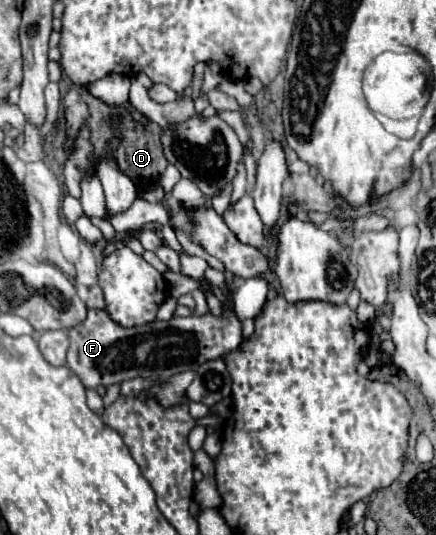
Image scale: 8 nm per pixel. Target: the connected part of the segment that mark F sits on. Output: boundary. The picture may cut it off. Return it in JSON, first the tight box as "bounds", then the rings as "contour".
{"bounds":[68,293,242,389],"contour":[[[228,293],[228,309],[224,317],[218,319],[210,313],[202,317],[172,317],[170,321],[152,321],[138,327],[122,327],[114,323],[106,311],[88,309],[88,317],[68,329],[70,349],[68,367],[78,375],[86,389],[96,389],[98,385],[122,383],[134,377],[172,377],[182,371],[192,371],[198,365],[218,359],[242,345],[242,323],[234,313],[234,303]]]}

